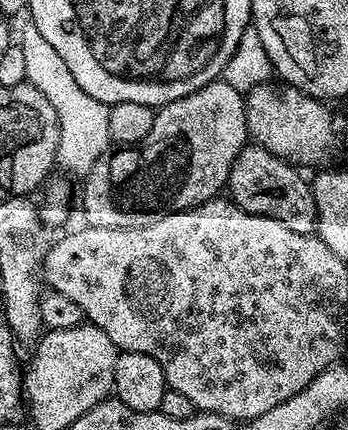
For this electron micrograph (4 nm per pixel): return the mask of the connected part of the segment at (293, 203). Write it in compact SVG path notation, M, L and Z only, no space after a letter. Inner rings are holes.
M248 143L237 155L229 171L225 189L230 200L253 215L265 215L269 219L277 219L293 231L315 233L318 211L311 190L312 182L299 173L302 172L290 161L283 161L267 149Z

